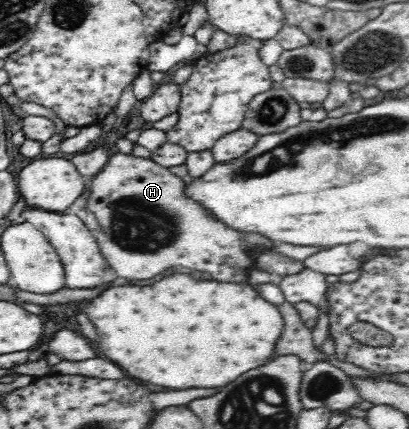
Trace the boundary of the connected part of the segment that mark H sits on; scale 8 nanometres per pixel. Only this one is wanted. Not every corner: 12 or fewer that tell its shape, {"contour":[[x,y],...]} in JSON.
{"contour":[[151,158],[88,180],[92,233],[117,277],[171,266],[247,282],[267,248],[185,195]]}

